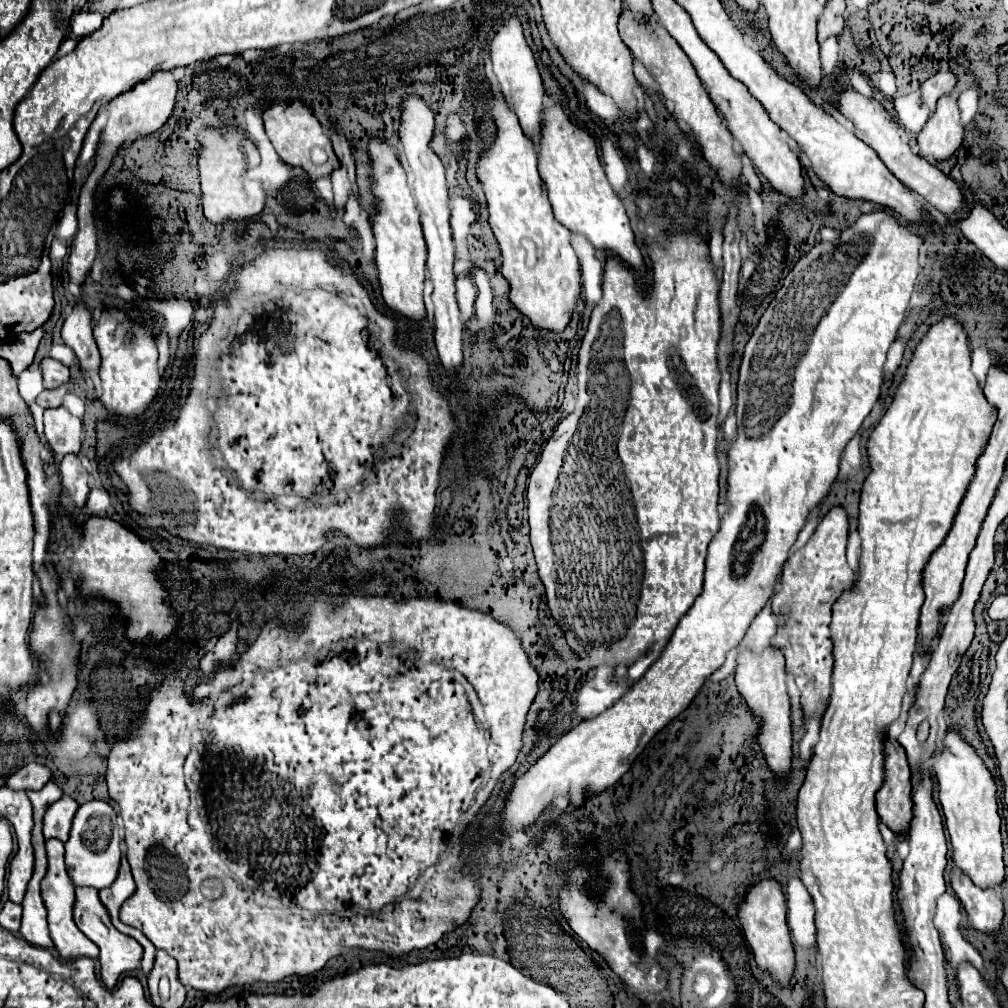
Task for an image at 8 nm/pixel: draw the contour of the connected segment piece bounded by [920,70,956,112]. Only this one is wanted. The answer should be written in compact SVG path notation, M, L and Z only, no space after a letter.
M940 70L940 72L936 72L934 76L930 76L930 78L922 84L922 88L920 88L920 92L922 92L922 102L928 104L928 108L934 112L938 98L940 98L942 94L952 92L954 86L956 86L956 74L952 74L950 70Z

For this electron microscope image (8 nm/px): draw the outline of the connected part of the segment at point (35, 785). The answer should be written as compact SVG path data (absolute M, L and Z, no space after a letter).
M30 762L22 766L16 774L12 774L6 786L12 790L40 790L46 786L46 782L50 782L50 778L52 778L50 768L38 762Z

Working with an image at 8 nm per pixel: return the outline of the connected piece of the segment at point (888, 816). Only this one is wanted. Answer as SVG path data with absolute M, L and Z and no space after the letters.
M884 738L884 784L876 794L876 810L882 822L900 832L912 820L912 782L906 752L894 738Z

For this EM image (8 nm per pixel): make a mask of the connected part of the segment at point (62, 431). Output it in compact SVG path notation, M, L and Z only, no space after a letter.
M64 406L44 410L44 438L58 458L80 450L82 420Z

